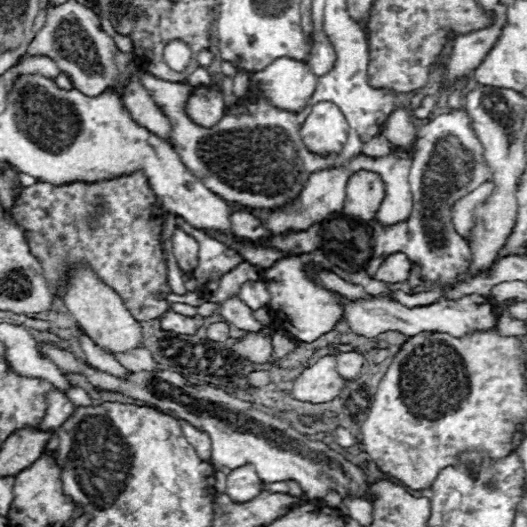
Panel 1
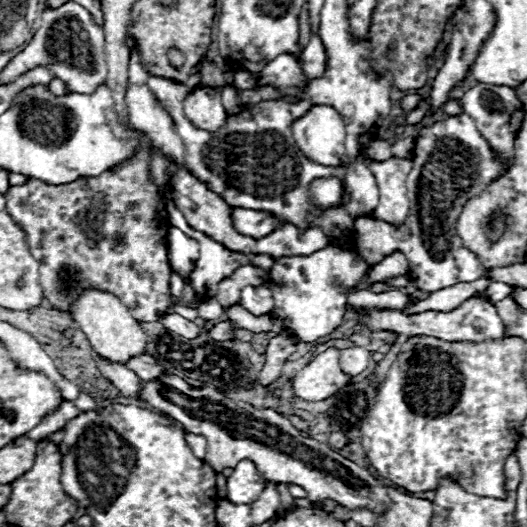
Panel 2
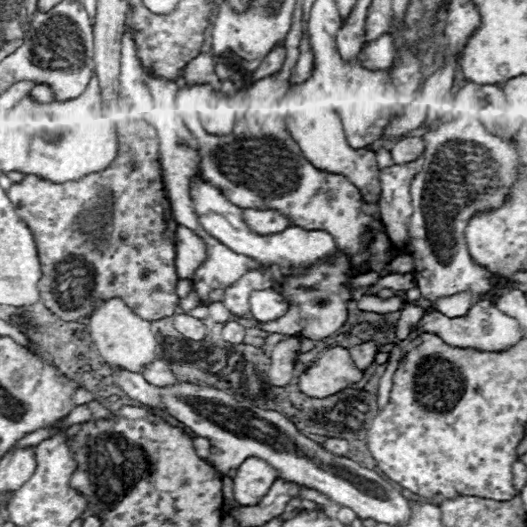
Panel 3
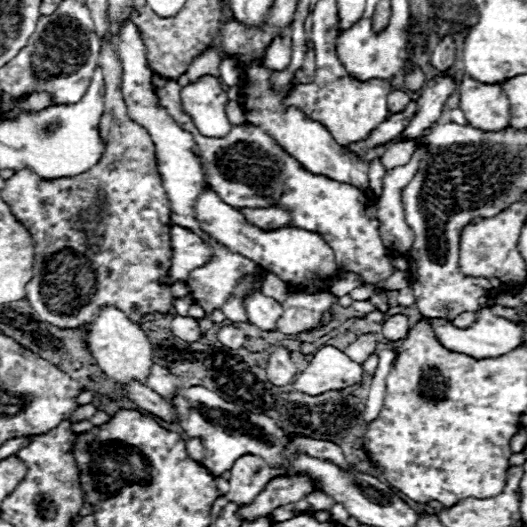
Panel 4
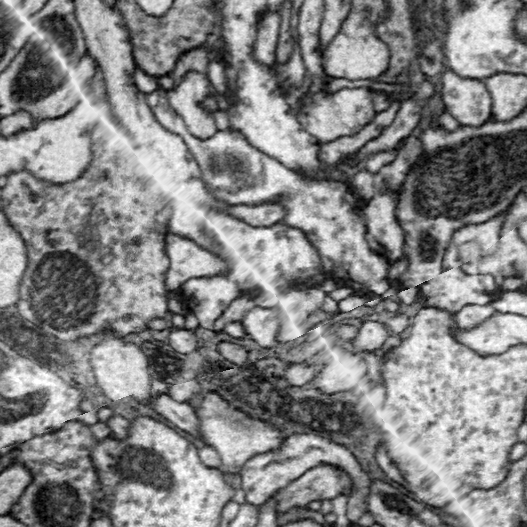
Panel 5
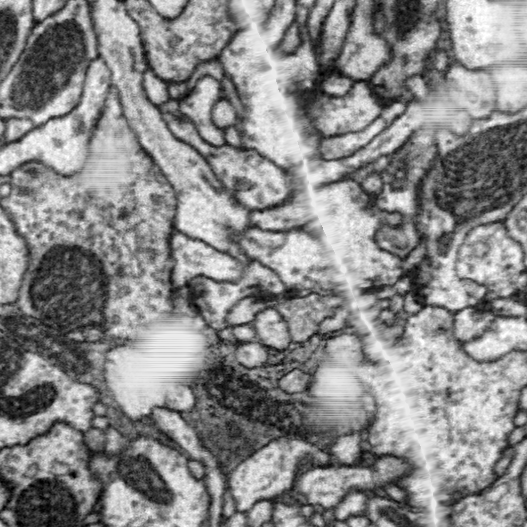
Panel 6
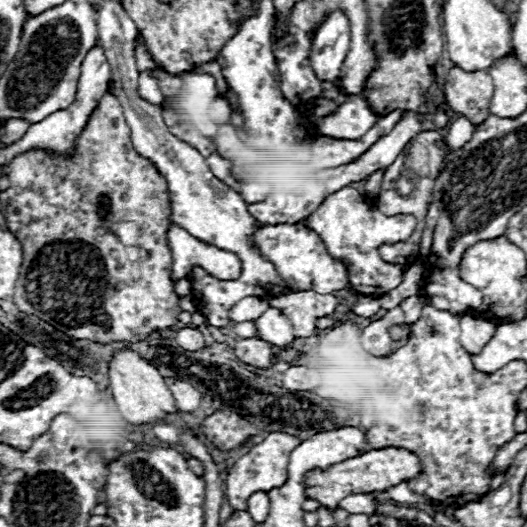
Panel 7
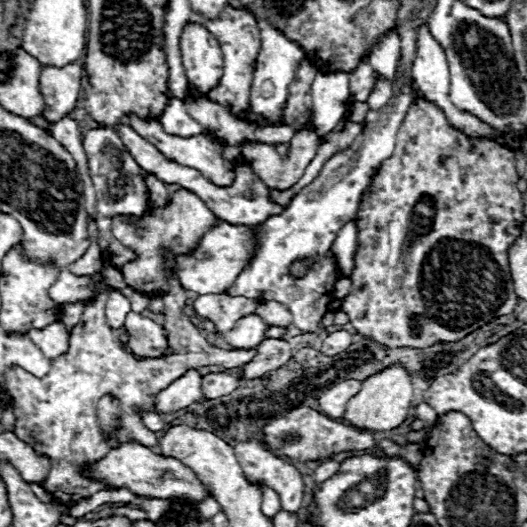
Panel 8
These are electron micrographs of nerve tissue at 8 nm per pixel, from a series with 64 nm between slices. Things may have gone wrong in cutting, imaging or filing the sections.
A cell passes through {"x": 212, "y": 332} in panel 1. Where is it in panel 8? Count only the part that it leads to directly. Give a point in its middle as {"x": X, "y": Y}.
{"x": 272, "y": 352}

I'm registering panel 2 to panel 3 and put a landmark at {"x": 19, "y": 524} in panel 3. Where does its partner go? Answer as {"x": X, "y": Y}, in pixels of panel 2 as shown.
{"x": 13, "y": 524}

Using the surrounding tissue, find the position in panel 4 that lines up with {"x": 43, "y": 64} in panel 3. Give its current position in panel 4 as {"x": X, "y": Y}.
{"x": 49, "y": 64}

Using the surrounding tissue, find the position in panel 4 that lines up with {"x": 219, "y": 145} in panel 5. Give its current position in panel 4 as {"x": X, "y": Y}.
{"x": 232, "y": 146}

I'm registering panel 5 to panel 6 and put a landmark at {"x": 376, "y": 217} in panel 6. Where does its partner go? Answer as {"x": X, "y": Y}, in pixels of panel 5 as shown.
{"x": 365, "y": 222}

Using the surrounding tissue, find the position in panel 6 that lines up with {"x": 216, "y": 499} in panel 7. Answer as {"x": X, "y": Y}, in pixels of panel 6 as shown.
{"x": 218, "y": 505}

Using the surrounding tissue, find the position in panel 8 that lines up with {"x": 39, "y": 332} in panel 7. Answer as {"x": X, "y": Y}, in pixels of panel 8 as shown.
{"x": 487, "y": 332}

